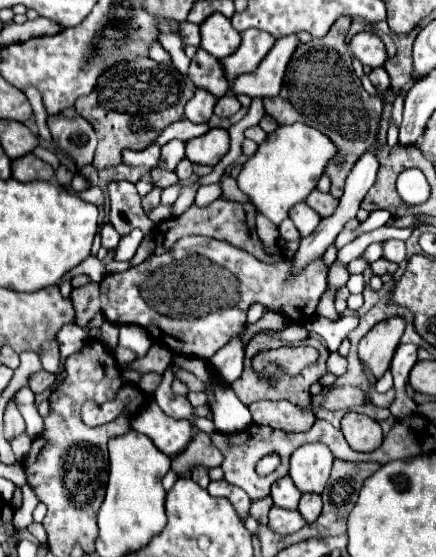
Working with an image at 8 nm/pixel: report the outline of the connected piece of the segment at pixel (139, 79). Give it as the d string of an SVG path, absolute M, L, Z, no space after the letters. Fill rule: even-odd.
M139 56L131 62L119 62L107 68L97 78L93 92L75 102L77 114L91 122L99 140L93 166L99 170L111 168L121 164L123 150L145 150L169 124L183 118L183 108L191 98L193 90L189 90L187 82L183 90L183 74L171 64Z

